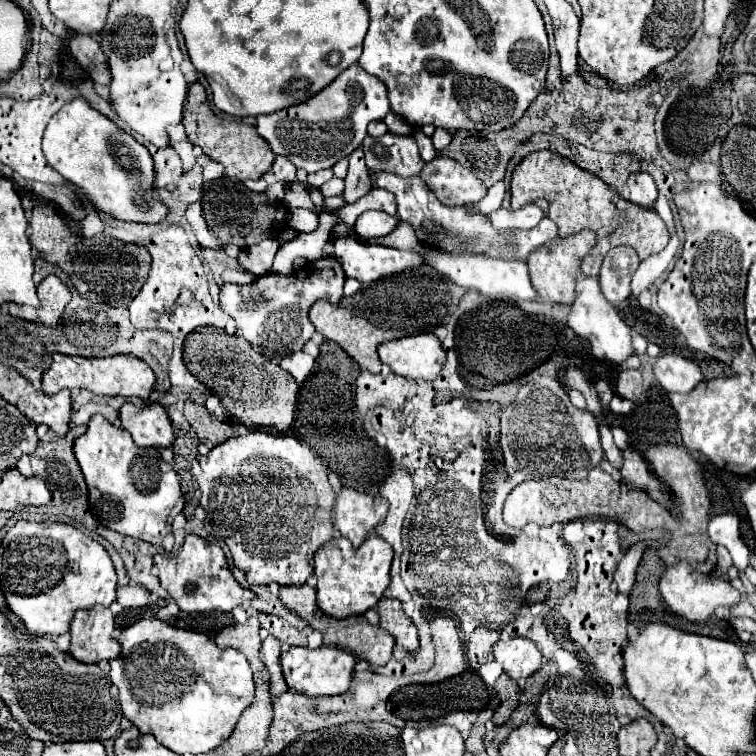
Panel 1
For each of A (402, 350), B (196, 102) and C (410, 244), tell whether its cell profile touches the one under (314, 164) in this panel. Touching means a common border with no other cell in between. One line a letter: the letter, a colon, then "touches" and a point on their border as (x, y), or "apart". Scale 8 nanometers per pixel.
A: apart
B: touches (265, 140)
C: apart

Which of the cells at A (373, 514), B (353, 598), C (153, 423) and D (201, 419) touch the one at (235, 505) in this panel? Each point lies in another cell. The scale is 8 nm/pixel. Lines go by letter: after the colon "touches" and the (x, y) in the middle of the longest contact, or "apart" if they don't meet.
A: touches (333, 514)
B: touches (316, 552)
C: apart
D: touches (222, 442)

